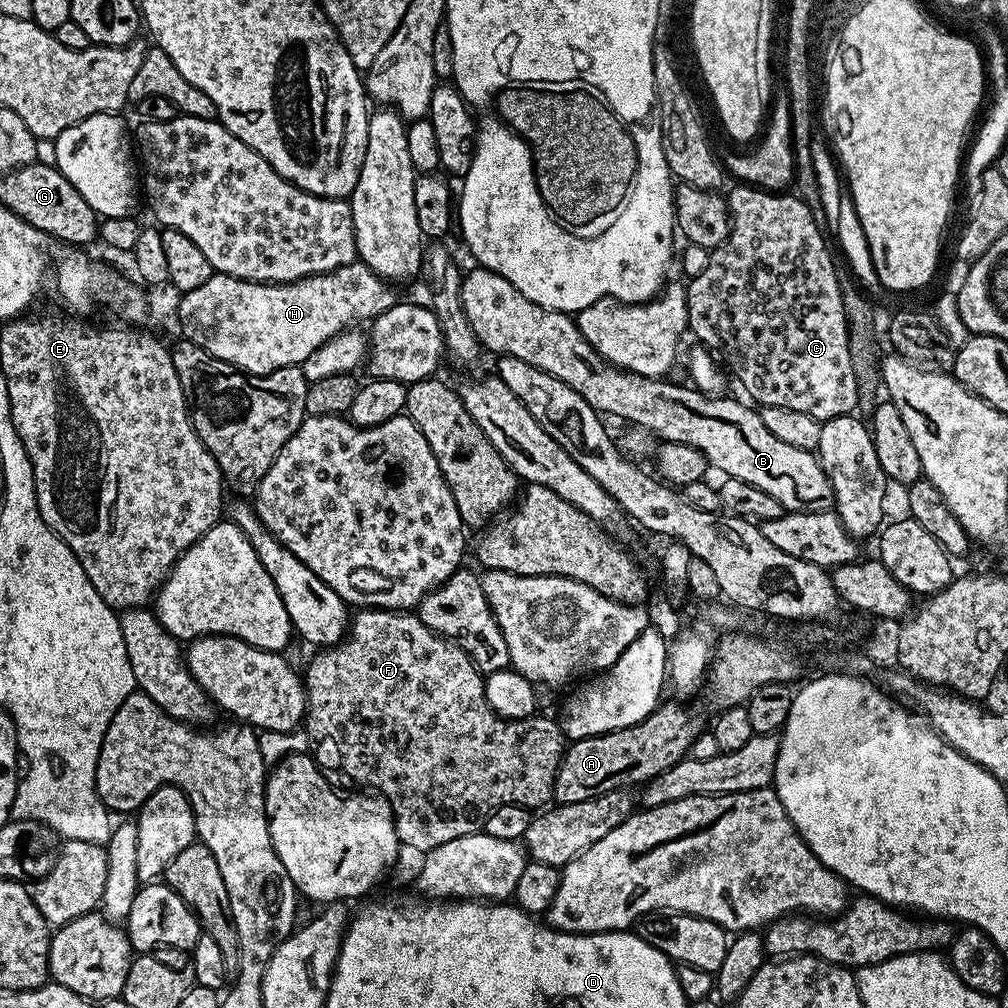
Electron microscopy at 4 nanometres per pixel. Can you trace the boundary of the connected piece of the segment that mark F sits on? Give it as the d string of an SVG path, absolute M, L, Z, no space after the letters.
M365 608L357 611L351 617L350 623L346 629L346 638L341 640L339 644L334 644L325 647L312 661L308 664L308 669L303 669L302 679L304 681L304 691L308 693L308 711L306 713L306 731L308 733L309 741L316 742L316 740L336 740L336 752L340 755L340 764L344 767L344 772L352 780L361 780L364 784L373 784L377 788L379 795L387 800L390 807L392 807L392 821L396 824L396 833L400 839L401 845L405 849L413 848L417 854L423 854L434 850L434 846L442 846L442 842L451 842L454 838L462 838L466 834L474 834L481 831L484 827L484 817L492 812L498 806L503 804L522 804L529 810L540 810L545 807L552 800L552 787L554 786L554 778L560 769L560 760L564 757L564 749L566 747L566 737L562 731L561 725L556 724L552 720L547 720L541 714L535 714L524 720L504 720L487 704L486 690L484 689L485 677L476 669L476 664L469 658L467 654L462 651L458 645L453 644L450 640L445 640L444 637L439 636L437 632L431 632L430 629L420 620L419 615L413 614L408 610L389 610L387 608Z

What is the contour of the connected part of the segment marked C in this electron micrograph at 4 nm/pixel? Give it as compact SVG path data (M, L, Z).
M755 186L729 187L726 192L728 212L732 216L732 229L726 242L718 248L711 249L708 265L700 274L687 281L688 290L688 332L696 335L701 345L717 353L724 352L723 363L736 371L740 384L757 400L757 405L786 406L786 410L802 410L802 414L810 414L821 422L832 420L835 416L847 416L855 413L856 399L860 396L861 385L856 379L856 367L852 364L852 351L848 345L848 319L842 302L842 290L838 267L832 261L832 252L824 241L825 233L816 225L810 210L800 197L795 194L781 194L776 190L765 190Z

